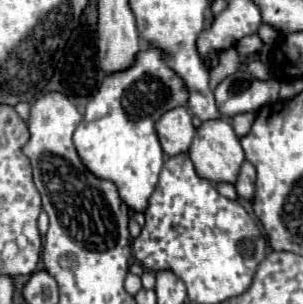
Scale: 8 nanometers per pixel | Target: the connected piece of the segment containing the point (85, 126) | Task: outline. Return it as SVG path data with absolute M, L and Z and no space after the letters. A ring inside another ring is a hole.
M147 49L141 51L137 55L137 61L131 69L127 71L119 71L119 73L111 73L103 79L101 89L91 97L83 121L77 127L77 131L73 133L73 143L75 149L83 161L83 165L99 179L107 179L111 183L115 183L119 197L123 199L123 203L133 209L133 211L145 211L149 197L159 181L159 173L163 167L163 149L155 137L155 121L167 111L167 109L175 109L175 107L185 107L187 105L187 91L183 81L179 81L179 77L165 65L161 53L157 49Z

